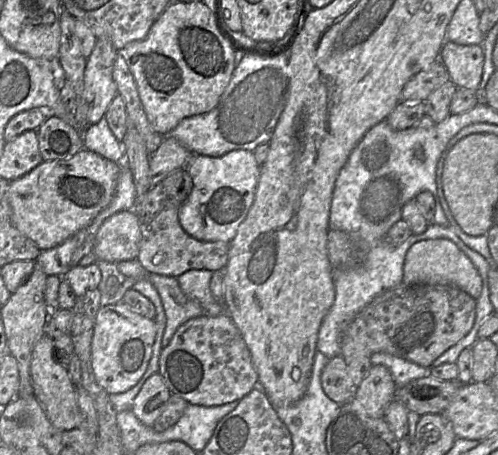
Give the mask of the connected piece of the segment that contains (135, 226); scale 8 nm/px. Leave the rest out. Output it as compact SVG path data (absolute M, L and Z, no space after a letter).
M133 210L119 211L98 228L91 253L83 256L78 265L87 266L102 260L111 263L137 259L141 242L139 220Z

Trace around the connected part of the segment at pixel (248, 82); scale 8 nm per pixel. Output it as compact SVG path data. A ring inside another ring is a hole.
M255 55L242 56L217 106L210 112L183 119L169 135L163 136L173 137L193 154L211 157L220 157L239 149L254 151L258 145L269 143L288 100L290 79L288 61L289 55L271 59Z

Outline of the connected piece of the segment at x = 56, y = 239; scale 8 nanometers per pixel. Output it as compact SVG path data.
M82 148L67 159L42 161L29 173L9 181L11 223L24 236L36 243L40 250L49 250L89 225L113 199L121 163L108 160Z

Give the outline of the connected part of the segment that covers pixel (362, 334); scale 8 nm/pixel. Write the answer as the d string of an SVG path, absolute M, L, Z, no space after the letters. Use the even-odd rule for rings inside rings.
M400 284L376 296L347 326L341 355L347 362L374 353L388 353L425 368L456 345L472 329L476 299L461 289L439 284Z

